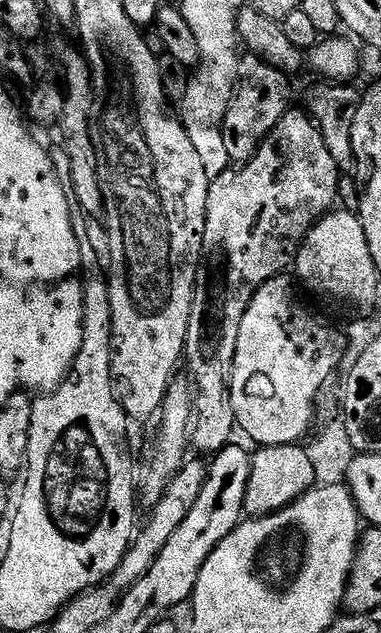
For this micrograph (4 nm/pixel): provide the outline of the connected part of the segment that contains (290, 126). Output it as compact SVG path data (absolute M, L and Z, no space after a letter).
M288 109L279 117L279 122L267 134L266 140L259 145L259 151L242 163L238 168L228 168L221 176L210 179L207 187L207 215L205 216L205 236L203 237L203 256L199 263L199 272L195 275L195 295L189 312L189 328L187 329L187 345L185 347L185 370L191 373L190 381L193 383L193 425L189 430L189 442L195 446L203 456L214 456L232 441L231 433L236 433L237 423L233 404L231 403L231 373L233 372L233 356L237 352L237 332L241 332L241 319L245 316L245 308L253 300L253 296L261 289L270 278L276 278L284 273L294 263L299 246L305 240L305 236L314 228L315 223L328 213L336 205L338 196L338 182L341 173L325 144L325 136L316 125L316 121L306 109Z

